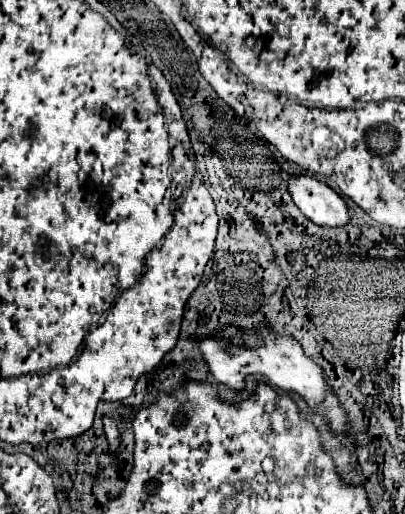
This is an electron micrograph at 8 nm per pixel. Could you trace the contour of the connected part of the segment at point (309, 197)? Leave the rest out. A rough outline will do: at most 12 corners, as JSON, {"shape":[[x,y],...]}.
{"shape":[[299,176],[289,192],[319,226],[349,224],[349,208],[327,184]]}

